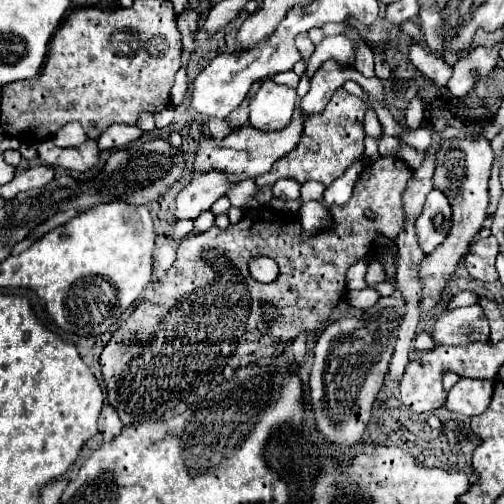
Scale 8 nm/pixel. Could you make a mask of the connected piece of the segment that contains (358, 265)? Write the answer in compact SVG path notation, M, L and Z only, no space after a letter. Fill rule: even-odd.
M359 259L359 261L355 261L351 267L349 267L349 271L347 271L347 287L349 289L361 289L363 287L363 273L367 271L367 263L365 263L365 259Z

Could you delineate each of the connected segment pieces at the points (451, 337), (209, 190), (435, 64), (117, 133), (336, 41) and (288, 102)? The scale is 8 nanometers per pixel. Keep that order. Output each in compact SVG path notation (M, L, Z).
M479 303L443 313L431 329L437 345L461 345L489 339L489 325Z
M221 171L197 173L191 183L187 183L177 195L175 217L195 219L201 211L209 209L219 197L223 197L235 183Z
M409 43L407 47L409 51L409 59L411 63L429 79L433 79L437 85L447 85L447 81L451 79L453 67L447 65L443 59L431 55L423 45L419 43Z
M111 125L101 133L101 137L97 139L97 145L99 145L99 149L125 147L127 143L139 139L141 133L143 131L139 127L135 127L135 125L131 125L131 127L127 127L127 125Z
M337 35L337 37L325 37L317 47L315 47L315 53L311 55L309 59L309 65L307 65L307 75L311 77L323 61L327 59L335 59L339 63L345 63L345 65L353 65L353 41L349 41L347 37L343 35Z
M265 79L249 103L249 123L263 131L279 131L289 125L297 103L295 89Z

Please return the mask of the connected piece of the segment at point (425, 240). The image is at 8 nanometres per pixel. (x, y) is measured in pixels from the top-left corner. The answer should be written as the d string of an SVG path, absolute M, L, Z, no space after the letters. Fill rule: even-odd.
M433 189L427 195L421 215L415 219L415 231L423 253L431 253L439 243L445 241L445 237L449 235L449 225L451 225L449 201L439 189Z

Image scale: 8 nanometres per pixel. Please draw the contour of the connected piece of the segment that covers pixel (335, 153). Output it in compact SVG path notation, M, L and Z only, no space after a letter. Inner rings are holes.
M337 89L325 107L323 113L309 115L303 127L301 145L273 165L269 173L263 173L255 179L257 187L273 187L279 179L295 179L299 185L307 181L319 181L329 187L337 177L341 177L349 165L363 157L363 115L367 105L355 95L349 95L345 89Z

